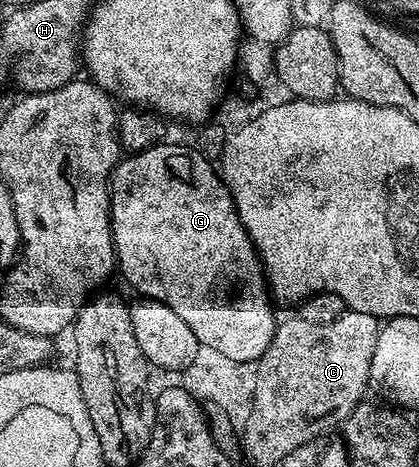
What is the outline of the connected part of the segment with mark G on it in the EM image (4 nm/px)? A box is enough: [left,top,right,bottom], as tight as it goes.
[110,141,276,364]

